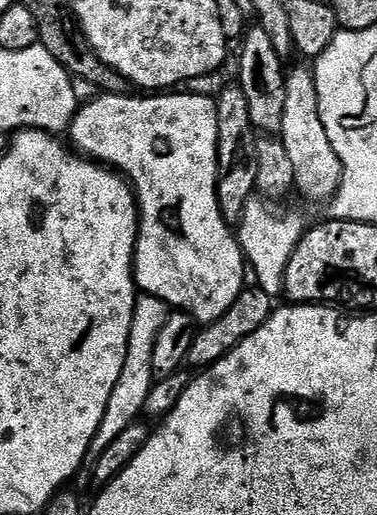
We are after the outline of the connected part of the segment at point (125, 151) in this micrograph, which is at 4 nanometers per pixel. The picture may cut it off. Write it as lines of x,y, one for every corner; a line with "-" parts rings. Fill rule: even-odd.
158,92
153,96
142,96
146,98
134,98
133,93
107,94
99,93
79,105
78,113
74,115
68,131
69,141
77,153
101,164
109,166
111,170
122,175
130,183
134,197
138,203
138,239
134,244
134,284
142,294
156,296
167,307
175,311
189,314
195,323
205,324
215,322
234,301
242,294
244,283
242,277
247,277
248,267
242,257
242,246
238,242
231,223
220,212
218,204
218,103
208,96
192,96
191,94
180,94
177,92

